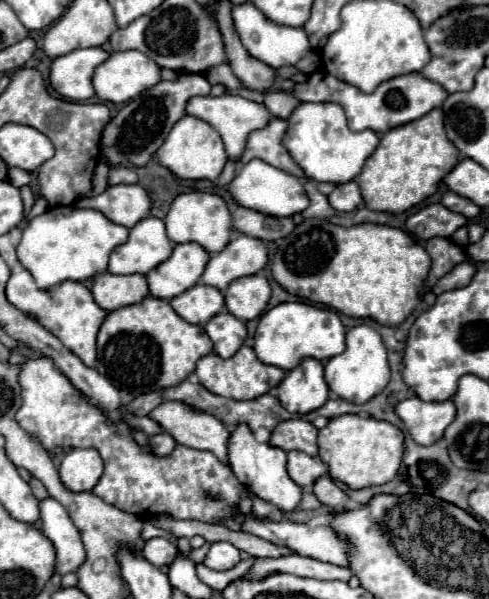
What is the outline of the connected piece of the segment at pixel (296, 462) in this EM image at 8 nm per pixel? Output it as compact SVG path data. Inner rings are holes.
M291 450L287 452L287 472L301 490L311 492L315 480L327 474L327 464L319 456L309 456L305 452Z

